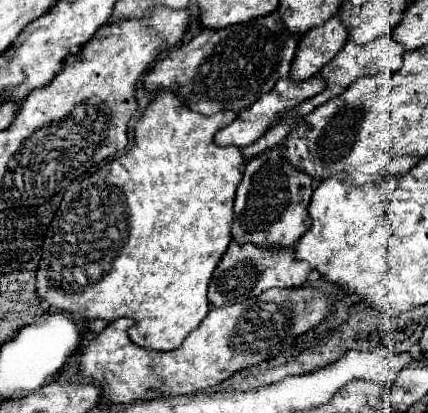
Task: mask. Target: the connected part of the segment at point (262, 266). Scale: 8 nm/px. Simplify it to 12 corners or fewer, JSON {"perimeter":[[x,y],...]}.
{"perimeter":[[230,243],[212,273],[212,307],[300,287],[312,267],[292,249]]}

